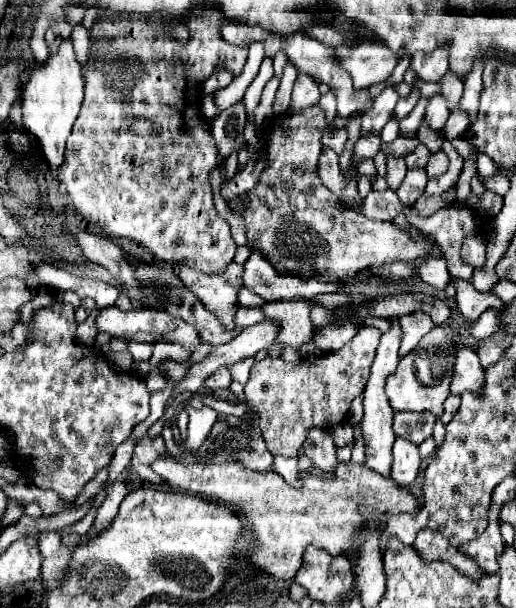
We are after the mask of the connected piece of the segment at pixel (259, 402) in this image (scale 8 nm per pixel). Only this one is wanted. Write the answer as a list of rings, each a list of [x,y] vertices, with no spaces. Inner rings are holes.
[[[266,357],[254,363],[250,371],[250,379],[244,385],[246,403],[254,407],[260,415],[260,429],[268,451],[272,455],[296,457],[302,447],[308,429],[322,427],[330,429],[342,421],[346,421],[350,403],[354,397],[362,395],[366,387],[366,379],[356,381],[354,387],[332,387],[332,381],[316,381],[318,373],[308,373],[308,363],[286,363],[276,357]]]

